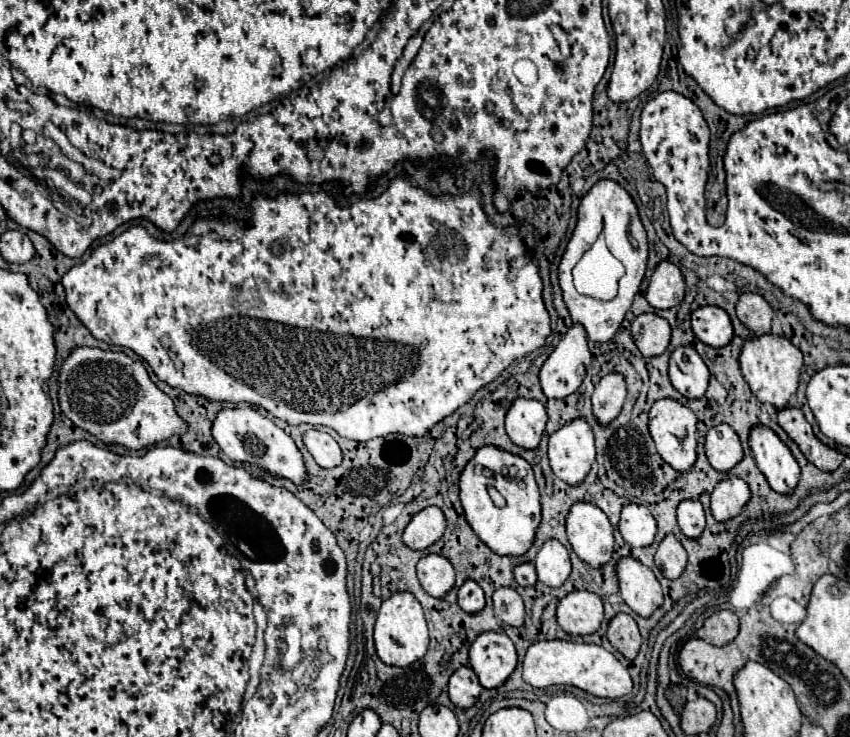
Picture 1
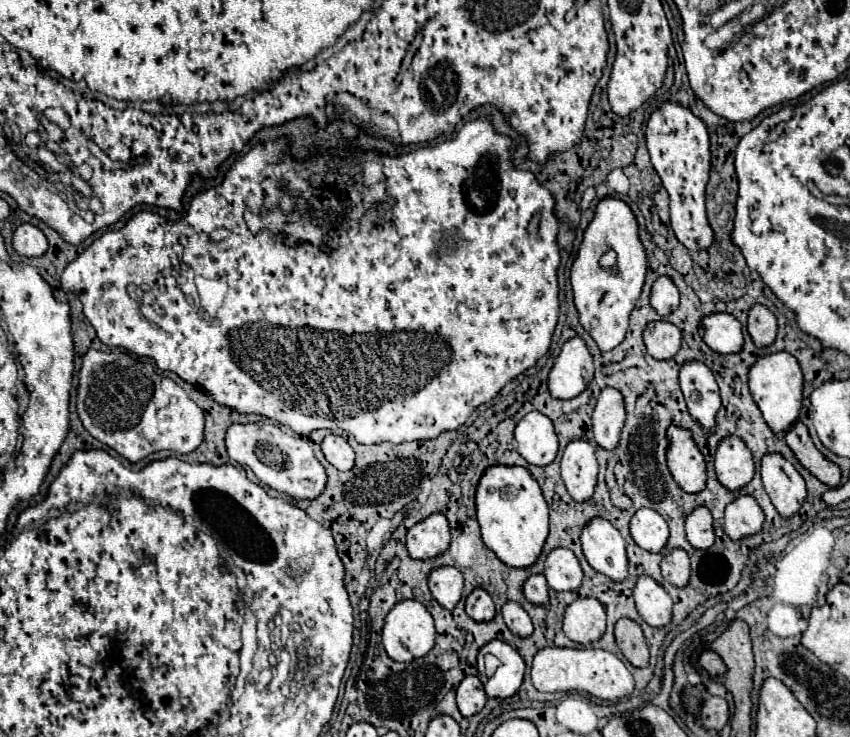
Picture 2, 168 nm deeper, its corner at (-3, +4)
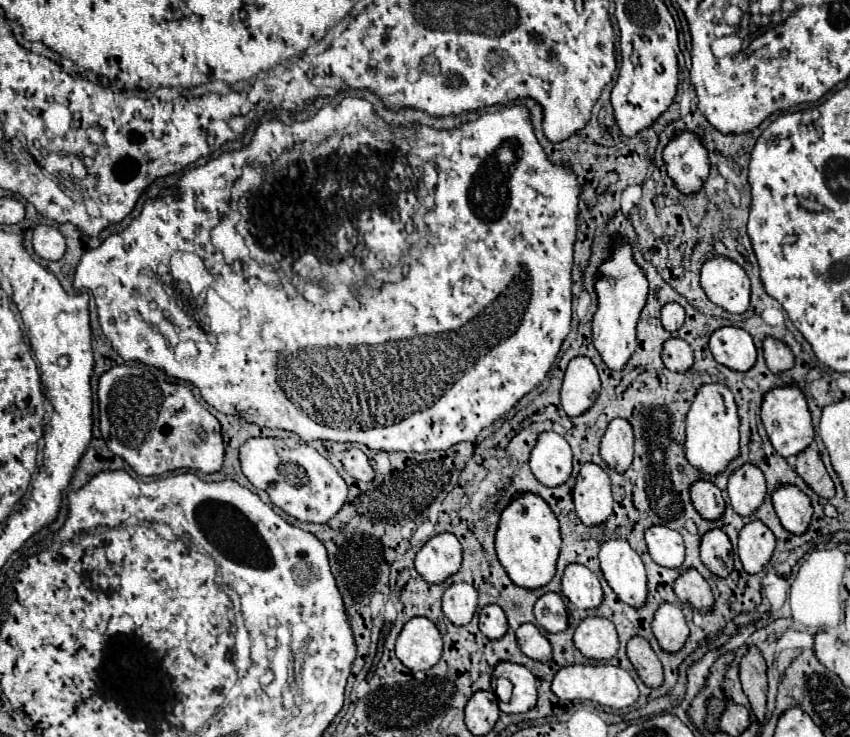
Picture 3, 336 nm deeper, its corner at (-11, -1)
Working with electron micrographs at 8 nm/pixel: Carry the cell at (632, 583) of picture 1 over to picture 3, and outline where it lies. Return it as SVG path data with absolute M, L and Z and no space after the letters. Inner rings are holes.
M666 602L656 610L656 616L652 622L652 632L654 632L660 648L670 654L680 652L690 636L682 610L678 606L666 604Z

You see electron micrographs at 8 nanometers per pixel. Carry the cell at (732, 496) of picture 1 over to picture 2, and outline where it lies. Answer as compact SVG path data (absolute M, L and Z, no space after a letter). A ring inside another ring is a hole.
M740 495L724 509L724 531L730 539L742 539L762 529L764 511L752 495Z

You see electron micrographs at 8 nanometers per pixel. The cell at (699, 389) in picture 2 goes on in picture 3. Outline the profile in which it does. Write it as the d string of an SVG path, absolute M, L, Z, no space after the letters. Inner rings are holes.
M704 384L686 416L686 442L684 454L690 466L694 466L700 474L718 476L724 468L740 454L740 416L730 388L724 384Z

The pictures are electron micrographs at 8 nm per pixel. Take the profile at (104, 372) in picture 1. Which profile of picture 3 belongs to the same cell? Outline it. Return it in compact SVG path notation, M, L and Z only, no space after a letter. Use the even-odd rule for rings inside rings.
M114 366L100 378L98 406L104 442L138 476L160 476L180 468L204 474L220 472L224 462L220 422L186 386L160 382L152 372L136 366Z

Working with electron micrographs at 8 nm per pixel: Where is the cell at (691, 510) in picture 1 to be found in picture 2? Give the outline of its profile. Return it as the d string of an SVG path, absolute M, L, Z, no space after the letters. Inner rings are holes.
M696 507L686 517L686 537L696 549L708 549L714 543L712 515L706 507Z

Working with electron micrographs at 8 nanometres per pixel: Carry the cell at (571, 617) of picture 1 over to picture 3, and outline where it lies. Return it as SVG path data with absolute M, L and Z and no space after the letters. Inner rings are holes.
M602 616L584 618L576 628L574 646L590 660L610 660L618 652L616 628Z

